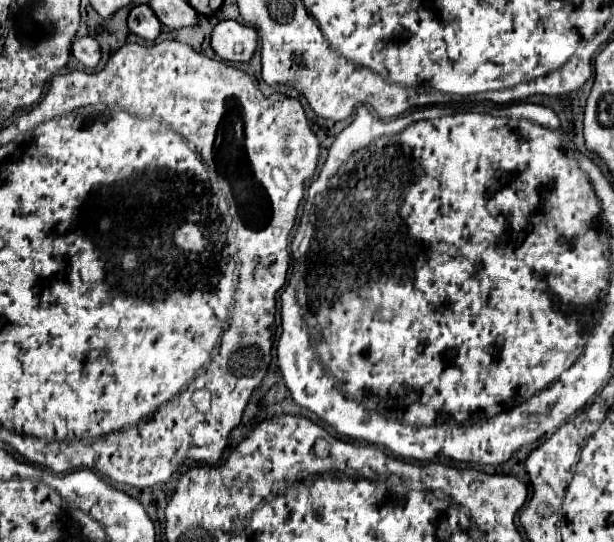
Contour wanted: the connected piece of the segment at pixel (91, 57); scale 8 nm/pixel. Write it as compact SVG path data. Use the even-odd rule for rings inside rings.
M81 37L71 45L71 53L75 55L77 61L81 61L85 67L97 67L101 59L101 49L99 43L93 37Z

